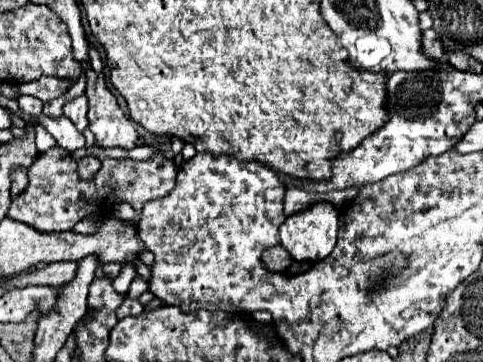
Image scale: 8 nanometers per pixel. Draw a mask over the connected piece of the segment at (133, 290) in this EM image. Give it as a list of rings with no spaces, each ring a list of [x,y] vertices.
[[[137,275],[132,281],[127,296],[130,298],[139,298],[141,294],[148,290],[148,282],[145,281],[142,277]]]

